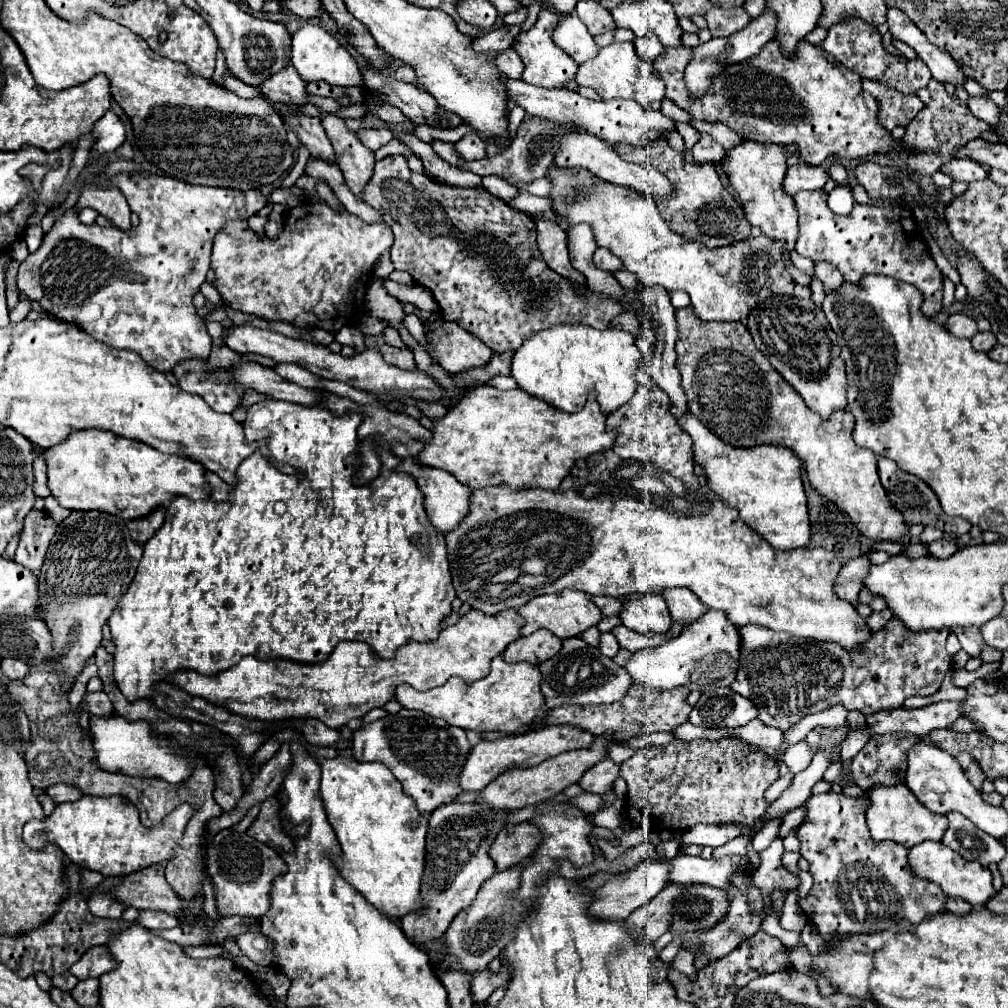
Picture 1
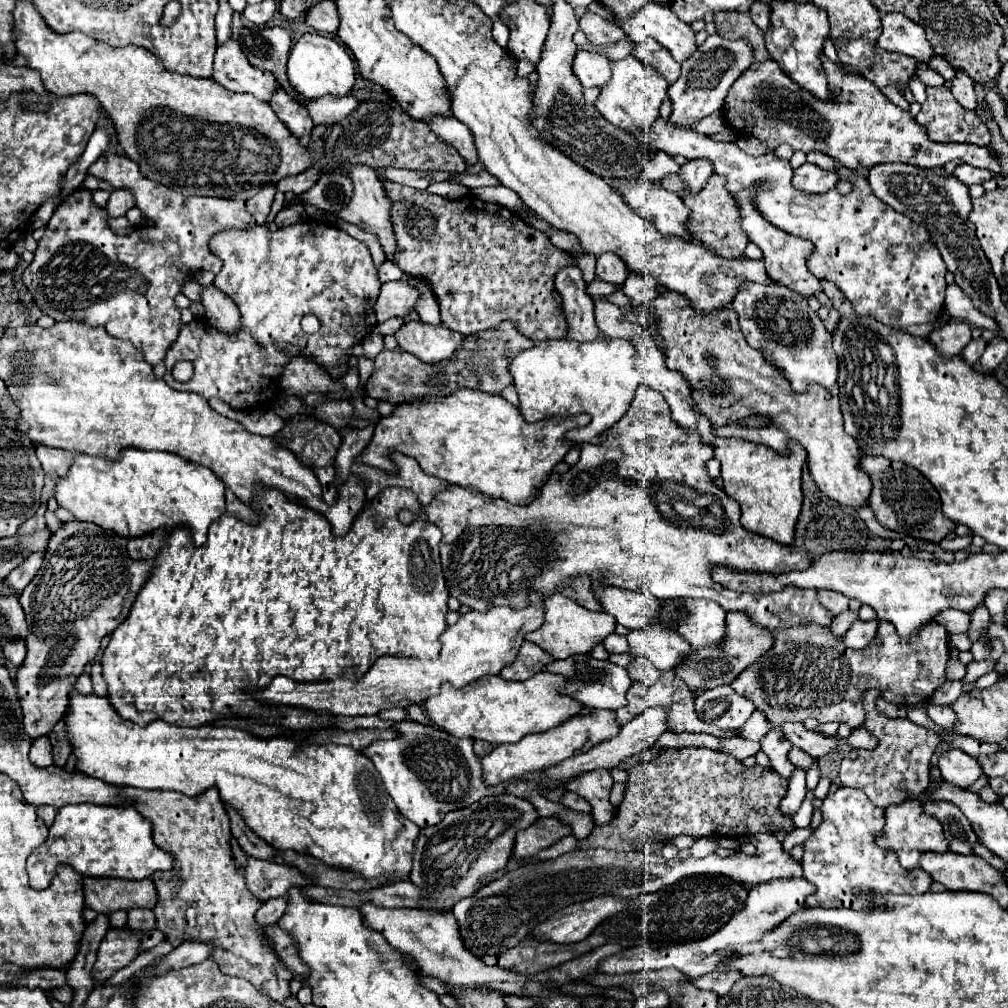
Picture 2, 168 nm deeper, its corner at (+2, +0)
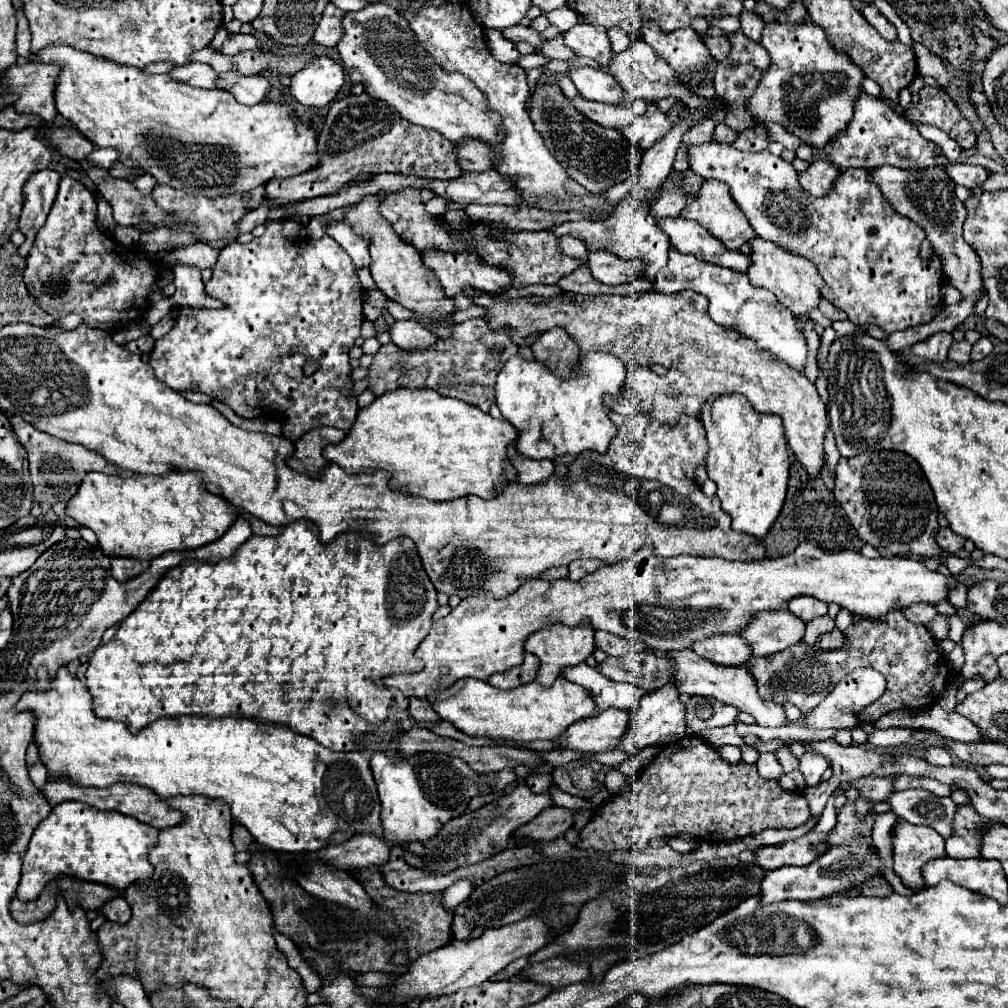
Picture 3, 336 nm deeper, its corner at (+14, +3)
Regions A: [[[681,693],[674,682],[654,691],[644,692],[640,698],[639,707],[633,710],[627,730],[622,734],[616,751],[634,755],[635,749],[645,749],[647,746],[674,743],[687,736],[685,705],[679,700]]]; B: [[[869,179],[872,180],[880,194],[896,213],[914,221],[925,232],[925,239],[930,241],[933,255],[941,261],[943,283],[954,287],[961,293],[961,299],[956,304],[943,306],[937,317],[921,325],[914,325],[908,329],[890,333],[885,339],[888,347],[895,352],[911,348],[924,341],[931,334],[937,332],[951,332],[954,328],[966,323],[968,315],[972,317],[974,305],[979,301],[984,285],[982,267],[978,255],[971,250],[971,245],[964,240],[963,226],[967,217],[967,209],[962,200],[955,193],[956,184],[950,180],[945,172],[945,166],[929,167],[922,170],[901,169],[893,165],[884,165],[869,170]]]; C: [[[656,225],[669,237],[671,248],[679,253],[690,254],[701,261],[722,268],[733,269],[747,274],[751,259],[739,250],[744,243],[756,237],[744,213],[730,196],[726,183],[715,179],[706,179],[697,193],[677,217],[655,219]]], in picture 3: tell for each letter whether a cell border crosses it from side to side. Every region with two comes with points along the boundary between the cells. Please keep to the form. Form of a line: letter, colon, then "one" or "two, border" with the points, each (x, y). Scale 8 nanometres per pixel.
A: one
B: one
C: two, border (680, 216), (699, 222), (727, 248), (738, 250)

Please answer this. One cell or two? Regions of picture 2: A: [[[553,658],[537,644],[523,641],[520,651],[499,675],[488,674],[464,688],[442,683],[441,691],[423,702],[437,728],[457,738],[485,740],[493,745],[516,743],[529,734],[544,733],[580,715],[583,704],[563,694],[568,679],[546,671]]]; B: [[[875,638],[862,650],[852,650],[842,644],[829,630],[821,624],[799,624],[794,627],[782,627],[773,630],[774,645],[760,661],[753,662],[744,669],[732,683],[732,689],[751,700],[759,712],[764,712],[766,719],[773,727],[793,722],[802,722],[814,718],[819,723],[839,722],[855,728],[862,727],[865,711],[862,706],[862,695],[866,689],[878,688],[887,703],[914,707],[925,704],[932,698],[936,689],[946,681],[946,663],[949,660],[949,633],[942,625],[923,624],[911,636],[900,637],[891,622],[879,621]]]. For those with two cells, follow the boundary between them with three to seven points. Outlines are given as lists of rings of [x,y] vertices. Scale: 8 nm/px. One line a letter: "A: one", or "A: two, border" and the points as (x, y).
A: two, border (545, 671), (539, 671), (525, 680), (516, 681), (503, 679), (499, 674)
B: one

